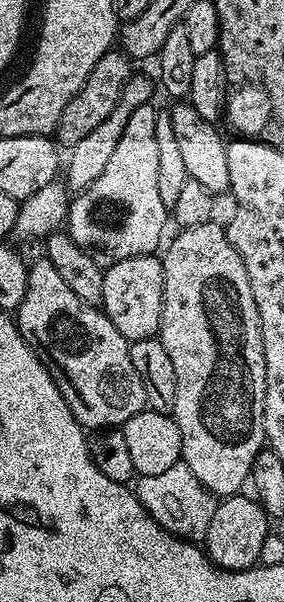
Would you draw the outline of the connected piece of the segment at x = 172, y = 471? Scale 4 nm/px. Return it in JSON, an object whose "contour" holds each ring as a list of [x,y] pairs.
{"contour":[[[182,462],[169,466],[165,474],[153,474],[152,476],[139,476],[134,481],[133,491],[141,506],[167,532],[192,542],[204,539],[209,530],[209,522],[213,522],[213,514],[217,497],[210,492],[189,470],[189,466]]]}

